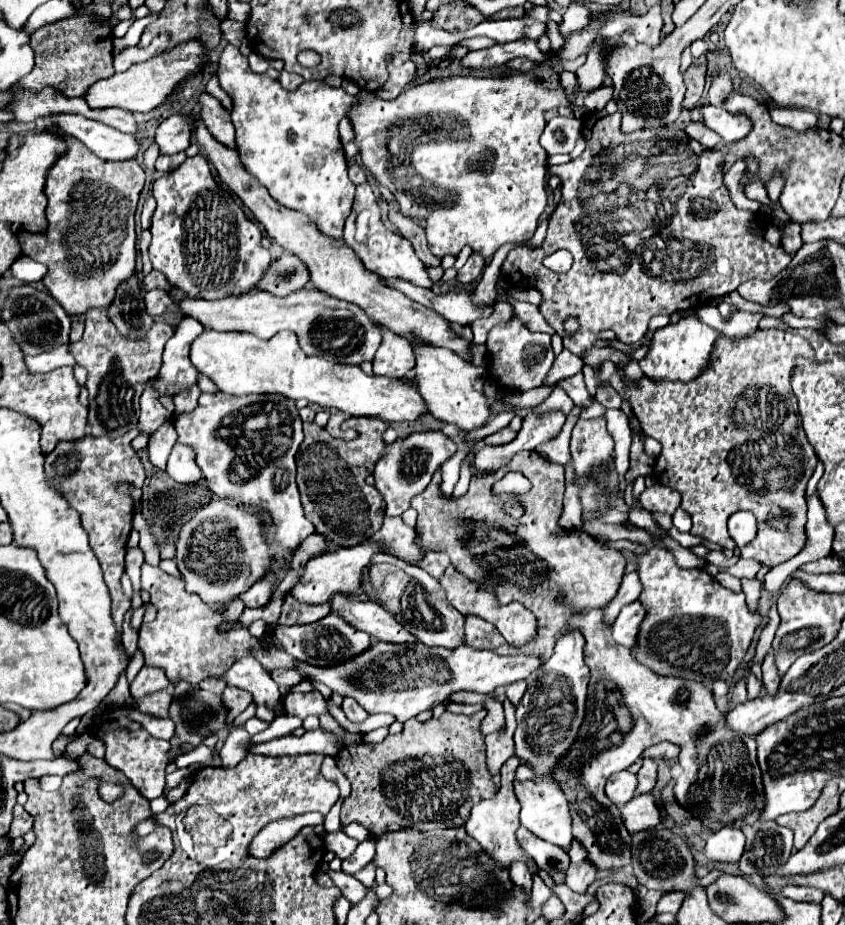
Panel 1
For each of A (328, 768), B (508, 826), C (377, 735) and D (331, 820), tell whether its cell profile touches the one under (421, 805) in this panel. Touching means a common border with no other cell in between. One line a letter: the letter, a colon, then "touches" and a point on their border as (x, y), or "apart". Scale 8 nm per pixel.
A: touches (345, 775)
B: touches (474, 805)
C: touches (377, 743)
D: touches (339, 814)

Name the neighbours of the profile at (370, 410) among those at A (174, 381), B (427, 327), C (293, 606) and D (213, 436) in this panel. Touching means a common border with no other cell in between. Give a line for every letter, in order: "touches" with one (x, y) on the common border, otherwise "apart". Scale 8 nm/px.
A: touches (190, 349)
B: apart
C: apart
D: touches (258, 393)

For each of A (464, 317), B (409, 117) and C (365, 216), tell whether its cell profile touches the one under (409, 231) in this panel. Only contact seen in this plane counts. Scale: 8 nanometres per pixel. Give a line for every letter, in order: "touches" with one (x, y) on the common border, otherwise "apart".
A: apart
B: touches (428, 245)
C: touches (412, 248)

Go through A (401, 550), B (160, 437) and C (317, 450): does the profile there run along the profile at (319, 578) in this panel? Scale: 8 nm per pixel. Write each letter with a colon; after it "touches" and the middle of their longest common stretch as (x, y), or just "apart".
A: touches (382, 544)
B: apart
C: touches (350, 546)

